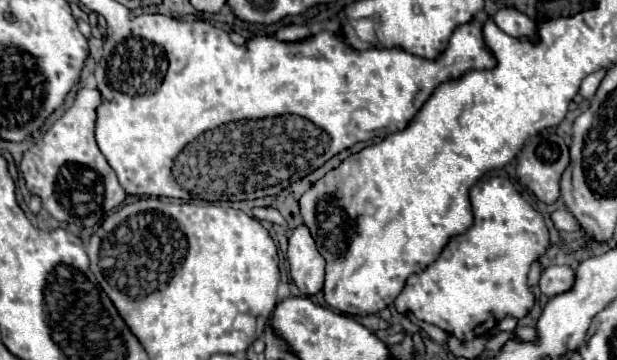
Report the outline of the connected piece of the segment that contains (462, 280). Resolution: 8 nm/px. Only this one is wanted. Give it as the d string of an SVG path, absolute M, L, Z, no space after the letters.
M490 177L478 181L470 189L470 201L474 211L474 225L466 233L454 237L442 249L440 257L432 265L428 265L422 273L414 273L412 277L408 277L406 287L396 297L398 313L402 315L412 313L416 319L436 325L460 341L482 337L488 331L492 331L500 319L508 315L522 319L532 309L534 297L526 285L528 271L530 265L536 259L540 259L550 247L548 227L542 215L520 197L520 193L508 179Z

